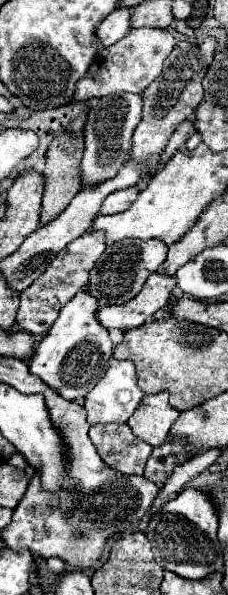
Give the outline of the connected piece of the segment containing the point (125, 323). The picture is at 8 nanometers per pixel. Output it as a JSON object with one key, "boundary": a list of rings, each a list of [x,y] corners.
{"boundary":[[[155,272],[149,276],[145,282],[145,288],[129,302],[125,304],[113,304],[97,310],[97,320],[105,324],[105,328],[119,328],[119,330],[129,330],[145,324],[147,320],[153,318],[157,310],[161,310],[169,300],[171,292],[177,284],[175,276],[159,274]]]}

